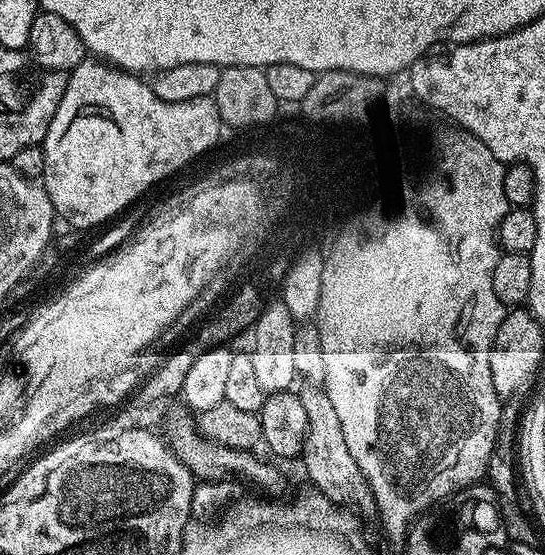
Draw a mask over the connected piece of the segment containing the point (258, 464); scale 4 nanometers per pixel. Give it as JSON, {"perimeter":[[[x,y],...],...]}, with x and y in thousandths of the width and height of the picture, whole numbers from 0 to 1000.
{"perimeter":[[[347,750],[314,751],[310,773],[299,778],[299,786],[310,807],[328,825],[328,832],[336,832],[336,840],[343,840],[343,847],[354,852],[363,867],[406,868],[420,854],[442,854],[450,863],[475,876],[483,883],[479,886],[492,895],[516,897],[528,888],[525,886],[527,861],[508,841],[479,829],[459,809],[420,807],[383,793],[358,762],[356,751]]]}

